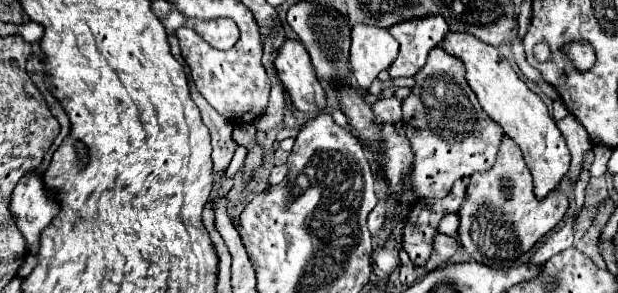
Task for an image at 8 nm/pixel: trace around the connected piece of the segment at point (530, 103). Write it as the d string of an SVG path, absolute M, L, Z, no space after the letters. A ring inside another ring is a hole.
M449 33L443 41L443 49L463 61L467 69L465 79L477 95L483 111L497 125L501 125L503 135L511 137L521 147L523 159L527 161L527 167L533 177L533 193L537 199L545 199L553 189L557 189L561 179L567 175L571 155L561 131L557 129L541 97L529 91L529 87L517 77L509 61L497 51L497 47L491 47L479 41L477 37L471 37L469 33Z

